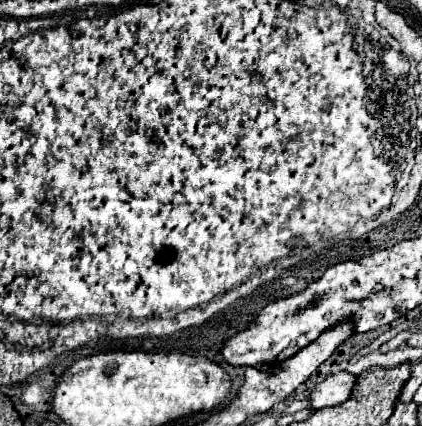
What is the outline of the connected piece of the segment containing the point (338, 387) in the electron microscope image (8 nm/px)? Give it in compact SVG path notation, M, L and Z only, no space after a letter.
M340 371L336 375L330 375L324 383L320 383L310 393L310 399L312 399L310 407L312 409L324 409L324 407L340 405L348 399L354 385L356 385L356 375L352 375L348 371Z

